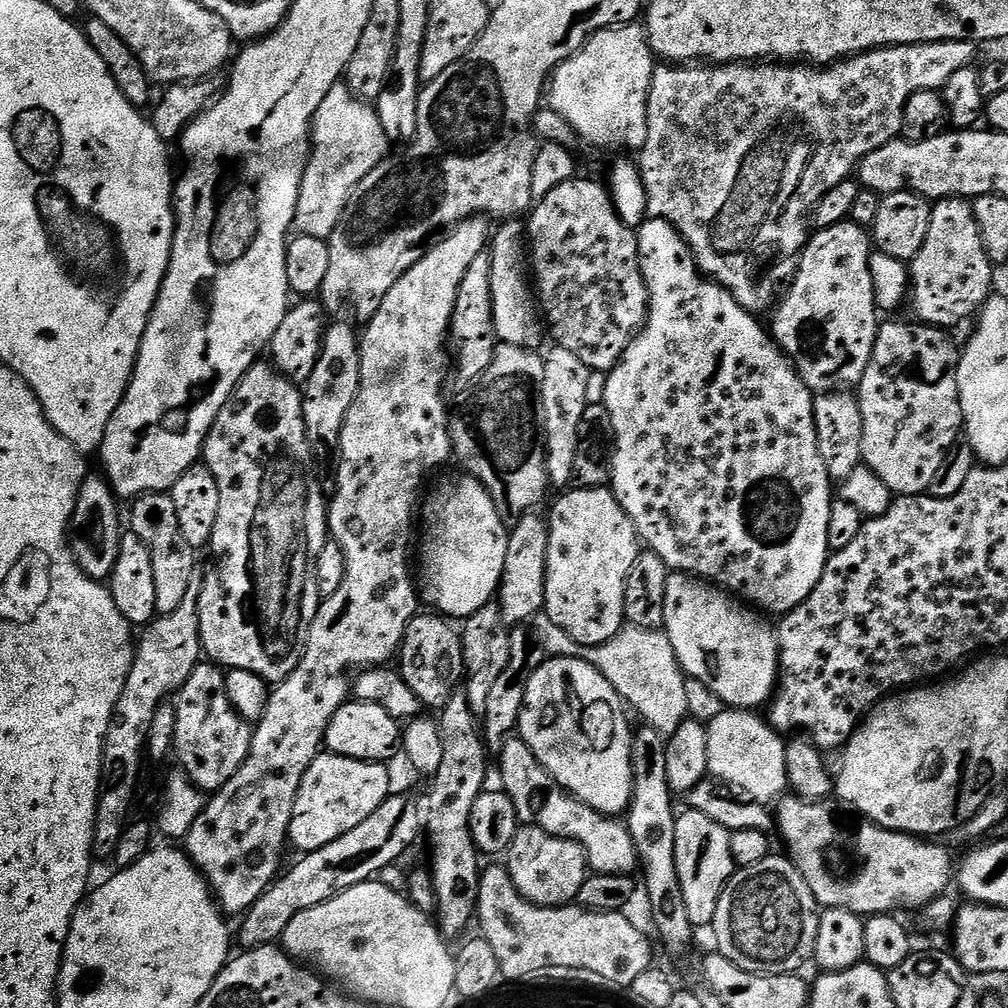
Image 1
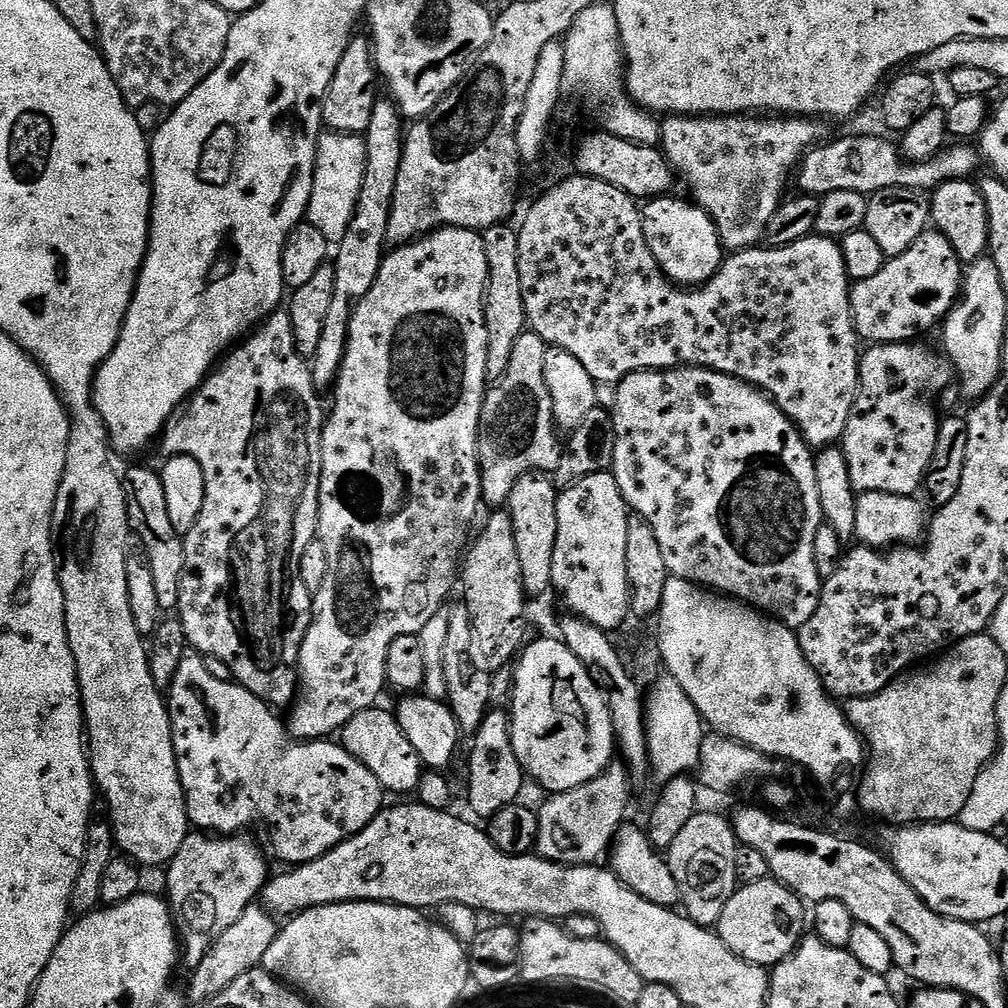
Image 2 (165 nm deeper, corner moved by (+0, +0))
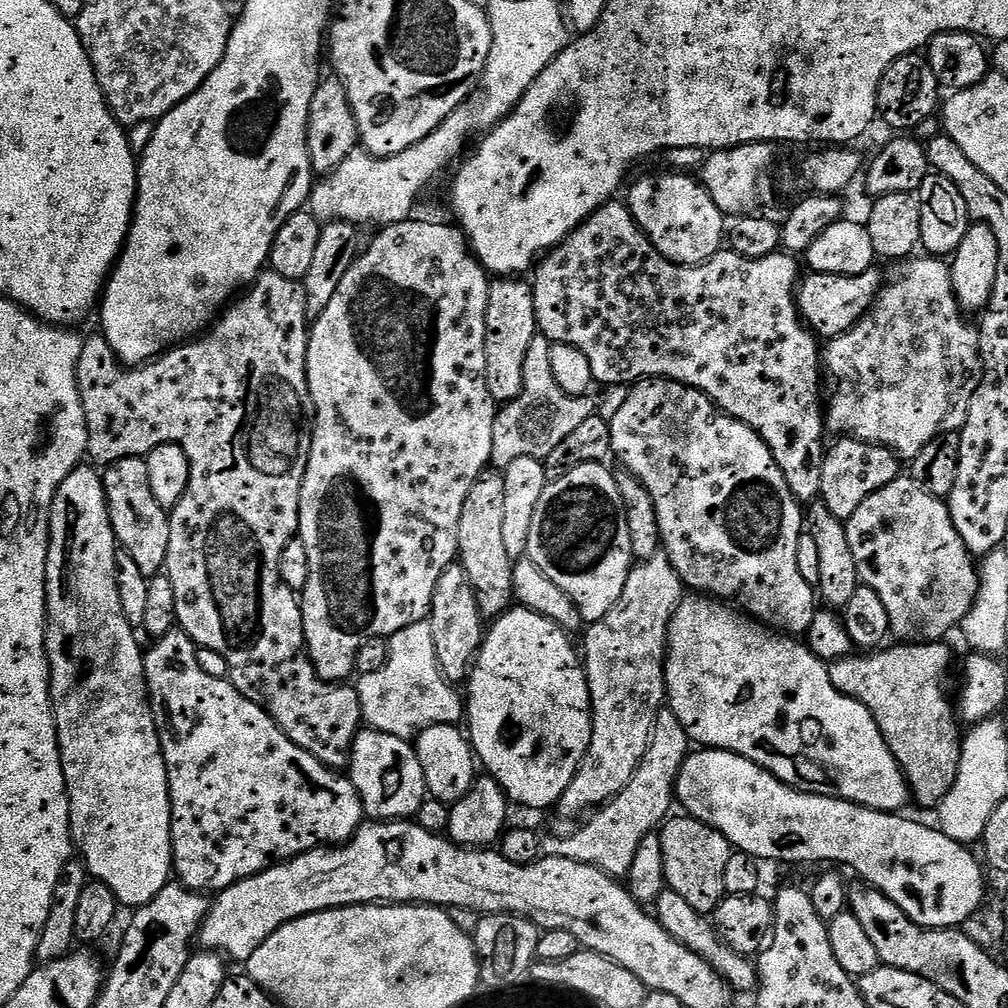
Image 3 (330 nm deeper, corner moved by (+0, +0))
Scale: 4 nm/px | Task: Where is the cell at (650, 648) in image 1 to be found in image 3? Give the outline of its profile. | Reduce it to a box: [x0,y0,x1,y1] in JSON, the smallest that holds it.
[542,710,690,878]

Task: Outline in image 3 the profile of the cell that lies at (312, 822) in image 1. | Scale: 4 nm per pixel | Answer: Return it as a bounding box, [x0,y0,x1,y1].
[144,631,366,894]

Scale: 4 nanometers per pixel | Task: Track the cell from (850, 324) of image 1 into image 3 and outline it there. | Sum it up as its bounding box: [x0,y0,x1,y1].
[531,202,826,504]

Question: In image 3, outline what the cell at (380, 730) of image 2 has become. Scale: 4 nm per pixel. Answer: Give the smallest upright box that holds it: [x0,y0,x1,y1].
[350,727,429,821]

